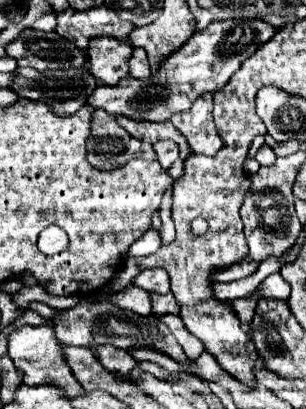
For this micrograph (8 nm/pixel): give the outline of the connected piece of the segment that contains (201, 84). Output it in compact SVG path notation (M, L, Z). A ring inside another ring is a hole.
M232 17L226 21L210 23L206 29L194 33L182 49L168 55L158 71L156 77L150 79L134 79L124 77L114 87L98 83L90 99L86 103L94 109L106 109L112 115L124 115L138 121L166 121L174 113L188 111L198 95L208 91L218 91L224 87L238 71L244 59L248 59L262 43L266 43L278 27L262 21L262 19L248 19L248 17ZM146 81L160 83L160 85L146 85Z

